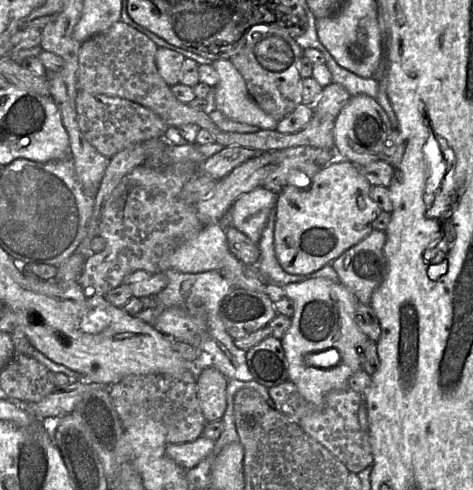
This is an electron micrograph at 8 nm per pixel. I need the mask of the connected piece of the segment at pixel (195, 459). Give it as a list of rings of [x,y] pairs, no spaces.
[[[202,435],[193,442],[168,444],[166,455],[183,469],[190,470],[212,452],[215,443]]]

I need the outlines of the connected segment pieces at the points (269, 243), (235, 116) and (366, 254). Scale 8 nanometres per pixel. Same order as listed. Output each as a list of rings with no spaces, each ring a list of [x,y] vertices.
[[[273,210],[263,229],[259,241],[260,257],[257,261],[257,270],[261,279],[268,279],[271,283],[287,285],[309,279],[309,275],[294,275],[286,272],[280,265],[275,254],[275,230],[276,215]]]
[[[218,59],[213,61],[212,66],[218,74],[216,110],[233,121],[257,126],[262,130],[275,130],[278,121],[256,104],[233,63],[228,59]]]
[[[373,229],[359,243],[331,261],[342,283],[363,304],[370,305],[374,291],[387,274],[383,247],[386,232]]]

